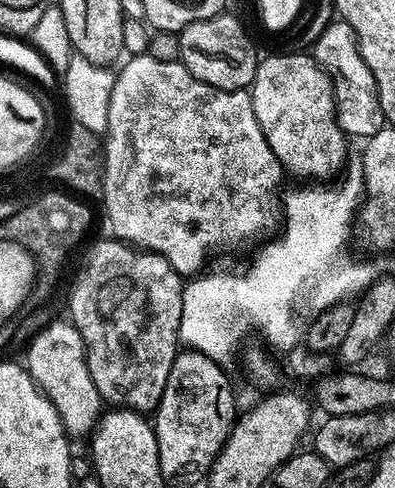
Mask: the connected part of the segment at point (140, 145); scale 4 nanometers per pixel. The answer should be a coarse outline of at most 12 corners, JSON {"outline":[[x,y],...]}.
{"outline":[[119,67],[111,237],[181,276],[282,222],[248,90]]}

